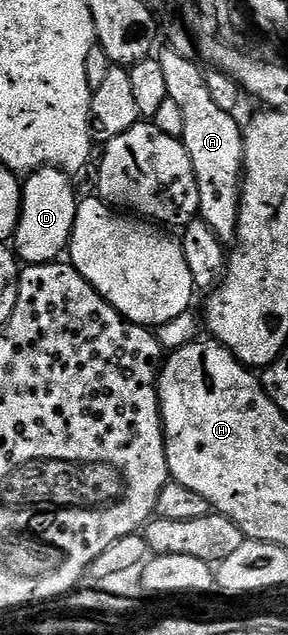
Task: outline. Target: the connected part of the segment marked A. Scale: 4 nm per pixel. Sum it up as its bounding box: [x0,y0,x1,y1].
[158,48,244,243]

